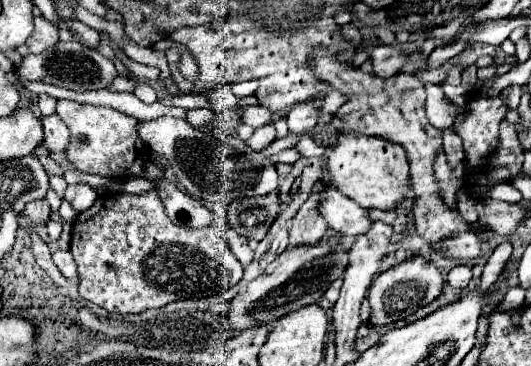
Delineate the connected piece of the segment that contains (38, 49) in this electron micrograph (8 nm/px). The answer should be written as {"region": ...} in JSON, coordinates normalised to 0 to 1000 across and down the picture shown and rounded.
{"region":[[[66,46],[66,85],[58,101],[32,134],[36,150],[81,145],[89,128],[100,128],[111,112],[111,79],[81,46]]]}

